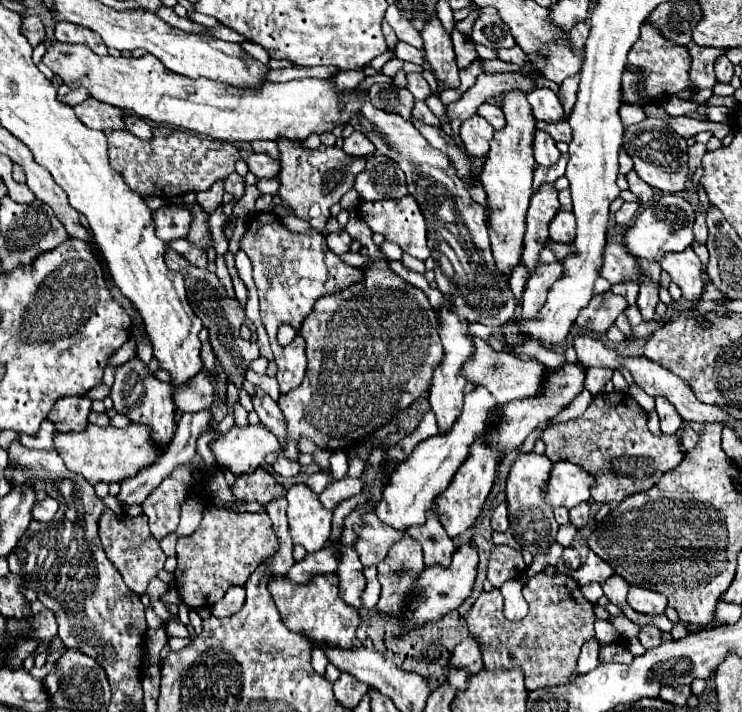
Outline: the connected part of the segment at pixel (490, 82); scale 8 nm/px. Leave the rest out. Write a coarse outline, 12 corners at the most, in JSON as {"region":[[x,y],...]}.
{"region":[[525,60],[519,72],[481,72],[457,102],[445,106],[449,122],[465,122],[481,104],[511,90],[527,94],[543,74]]}

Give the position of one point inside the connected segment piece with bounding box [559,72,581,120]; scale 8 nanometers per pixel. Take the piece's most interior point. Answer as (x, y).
(568, 88)

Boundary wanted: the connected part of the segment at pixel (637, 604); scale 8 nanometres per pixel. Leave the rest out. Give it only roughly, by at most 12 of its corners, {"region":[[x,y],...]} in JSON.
{"region":[[629,588],[627,602],[643,614],[661,614],[667,598],[661,592]]}

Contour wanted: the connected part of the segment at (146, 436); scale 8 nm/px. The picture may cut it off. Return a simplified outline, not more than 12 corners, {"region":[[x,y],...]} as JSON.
{"region":[[151,426],[57,432],[55,450],[89,484],[121,482],[165,448]]}

